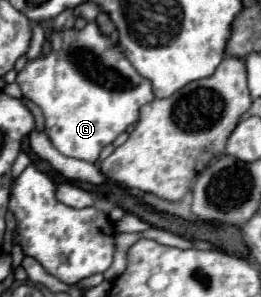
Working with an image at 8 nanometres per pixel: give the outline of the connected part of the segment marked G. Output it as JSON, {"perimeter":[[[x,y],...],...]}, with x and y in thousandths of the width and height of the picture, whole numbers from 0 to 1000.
{"perimeter":[[[337,71],[322,98],[276,91],[199,104],[184,138],[192,178],[107,205],[100,226],[69,246],[61,279],[77,286],[92,327],[123,333],[161,367],[176,401],[176,455],[192,481],[261,529],[360,549],[406,488],[421,488],[460,448],[475,448],[498,421],[529,407],[536,360],[590,340],[575,273],[559,273],[521,246],[521,232],[475,185],[475,165],[429,145],[421,125],[383,104],[368,71]]]}

